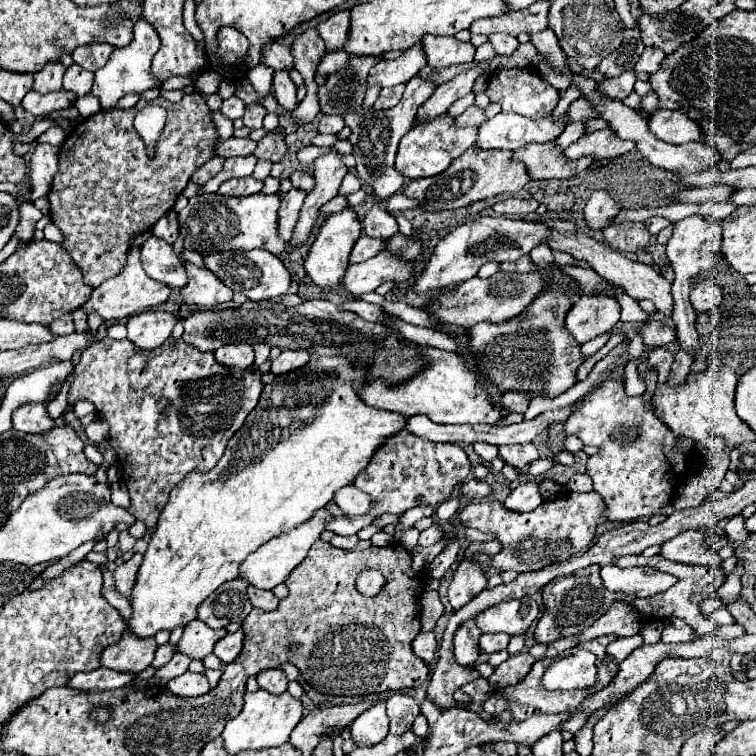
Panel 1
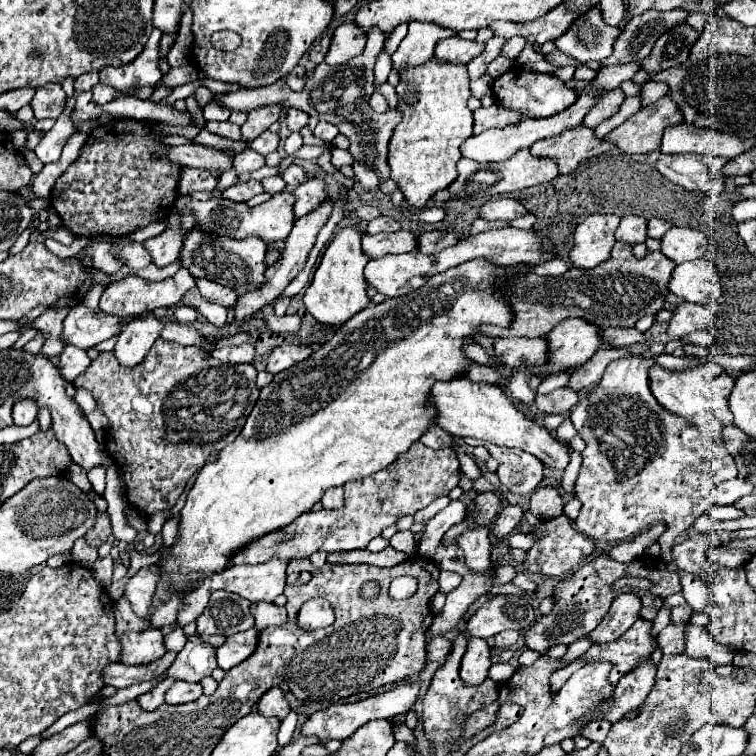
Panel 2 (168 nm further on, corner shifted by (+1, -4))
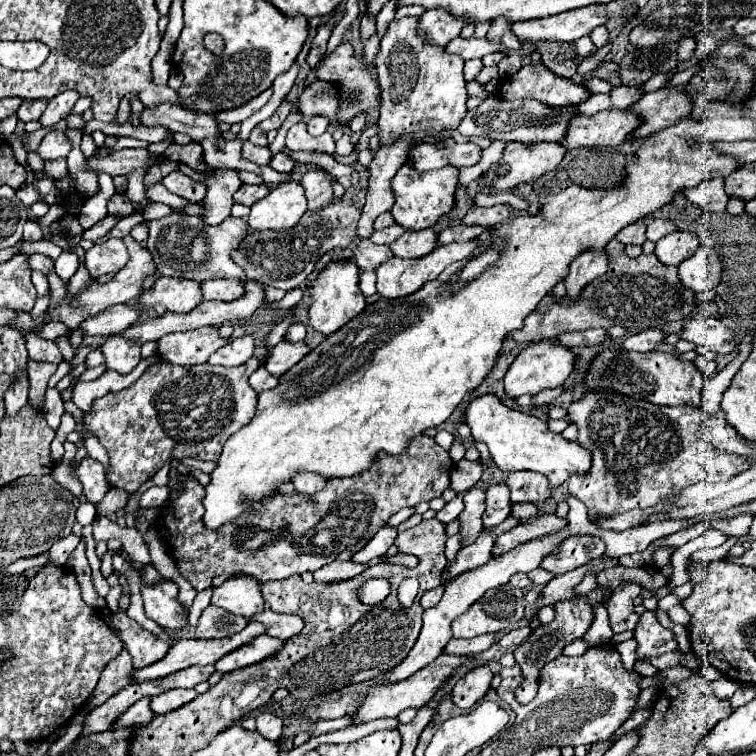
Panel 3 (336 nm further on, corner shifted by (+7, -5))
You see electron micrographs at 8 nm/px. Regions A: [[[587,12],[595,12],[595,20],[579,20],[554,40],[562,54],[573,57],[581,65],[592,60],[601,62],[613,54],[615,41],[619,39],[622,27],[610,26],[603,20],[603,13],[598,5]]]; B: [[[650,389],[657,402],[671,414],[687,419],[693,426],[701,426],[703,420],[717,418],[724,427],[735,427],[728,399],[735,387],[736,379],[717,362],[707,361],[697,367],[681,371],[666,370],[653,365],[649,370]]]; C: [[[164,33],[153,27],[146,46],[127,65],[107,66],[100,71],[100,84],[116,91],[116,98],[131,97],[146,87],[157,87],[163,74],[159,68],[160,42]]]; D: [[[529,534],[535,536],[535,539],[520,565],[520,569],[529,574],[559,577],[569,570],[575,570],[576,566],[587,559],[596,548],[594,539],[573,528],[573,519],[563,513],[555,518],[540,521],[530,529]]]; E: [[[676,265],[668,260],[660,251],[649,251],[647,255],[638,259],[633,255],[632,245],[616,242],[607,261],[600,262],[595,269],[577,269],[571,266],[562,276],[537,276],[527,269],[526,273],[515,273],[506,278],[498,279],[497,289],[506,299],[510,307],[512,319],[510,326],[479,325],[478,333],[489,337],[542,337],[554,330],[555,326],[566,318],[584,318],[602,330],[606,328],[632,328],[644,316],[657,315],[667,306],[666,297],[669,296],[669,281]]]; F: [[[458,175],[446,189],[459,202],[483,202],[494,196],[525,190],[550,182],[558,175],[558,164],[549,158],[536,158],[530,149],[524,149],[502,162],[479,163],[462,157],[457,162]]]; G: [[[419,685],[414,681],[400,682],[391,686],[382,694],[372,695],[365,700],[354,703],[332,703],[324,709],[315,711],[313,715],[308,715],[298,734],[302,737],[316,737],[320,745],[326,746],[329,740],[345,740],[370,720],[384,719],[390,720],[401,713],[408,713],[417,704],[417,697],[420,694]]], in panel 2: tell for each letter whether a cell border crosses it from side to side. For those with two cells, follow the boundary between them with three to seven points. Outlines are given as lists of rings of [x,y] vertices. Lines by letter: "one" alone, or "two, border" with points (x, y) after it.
A: one
B: one
C: one
D: one
E: one
F: one
G: one

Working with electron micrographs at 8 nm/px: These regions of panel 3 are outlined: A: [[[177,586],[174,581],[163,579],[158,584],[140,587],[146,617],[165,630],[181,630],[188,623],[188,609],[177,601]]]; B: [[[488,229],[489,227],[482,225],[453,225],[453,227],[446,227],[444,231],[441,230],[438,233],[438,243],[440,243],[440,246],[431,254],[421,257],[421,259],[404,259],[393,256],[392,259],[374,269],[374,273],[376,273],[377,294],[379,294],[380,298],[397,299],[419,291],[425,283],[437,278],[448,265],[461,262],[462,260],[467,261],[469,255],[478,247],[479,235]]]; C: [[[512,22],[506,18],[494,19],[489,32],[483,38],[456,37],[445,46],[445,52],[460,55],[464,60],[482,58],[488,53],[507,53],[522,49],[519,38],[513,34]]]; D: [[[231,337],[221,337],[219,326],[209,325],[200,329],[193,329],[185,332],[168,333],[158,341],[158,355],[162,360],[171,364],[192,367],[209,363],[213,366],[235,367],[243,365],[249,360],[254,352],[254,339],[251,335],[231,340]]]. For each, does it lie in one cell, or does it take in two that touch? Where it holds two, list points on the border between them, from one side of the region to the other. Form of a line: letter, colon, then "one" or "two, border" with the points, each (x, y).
A: one
B: two, border (477, 239), (454, 241), (440, 245)
C: two, border (486, 35), (489, 39), (500, 42), (508, 50)
D: two, border (232, 342), (215, 350), (206, 362)

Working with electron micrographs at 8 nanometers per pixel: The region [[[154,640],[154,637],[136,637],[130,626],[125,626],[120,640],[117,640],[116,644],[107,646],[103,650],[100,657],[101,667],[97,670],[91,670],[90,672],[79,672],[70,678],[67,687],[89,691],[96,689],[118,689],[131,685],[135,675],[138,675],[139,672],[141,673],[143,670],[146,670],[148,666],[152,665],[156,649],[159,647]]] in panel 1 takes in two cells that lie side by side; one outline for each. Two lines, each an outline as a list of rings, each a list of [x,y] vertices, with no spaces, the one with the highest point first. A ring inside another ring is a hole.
[[[125,626],[120,640],[103,650],[100,657],[101,667],[138,675],[152,665],[156,649],[159,647],[154,640],[154,637],[136,637],[130,626]]]
[[[100,667],[90,672],[79,672],[68,681],[68,688],[78,690],[109,690],[131,685],[135,675],[132,672]]]

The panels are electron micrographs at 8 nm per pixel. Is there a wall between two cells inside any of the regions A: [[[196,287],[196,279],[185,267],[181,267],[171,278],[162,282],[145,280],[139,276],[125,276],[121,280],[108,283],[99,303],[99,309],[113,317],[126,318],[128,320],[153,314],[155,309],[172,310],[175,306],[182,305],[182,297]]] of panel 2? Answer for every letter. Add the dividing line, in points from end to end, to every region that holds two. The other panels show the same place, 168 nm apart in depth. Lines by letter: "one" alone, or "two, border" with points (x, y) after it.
A: one

